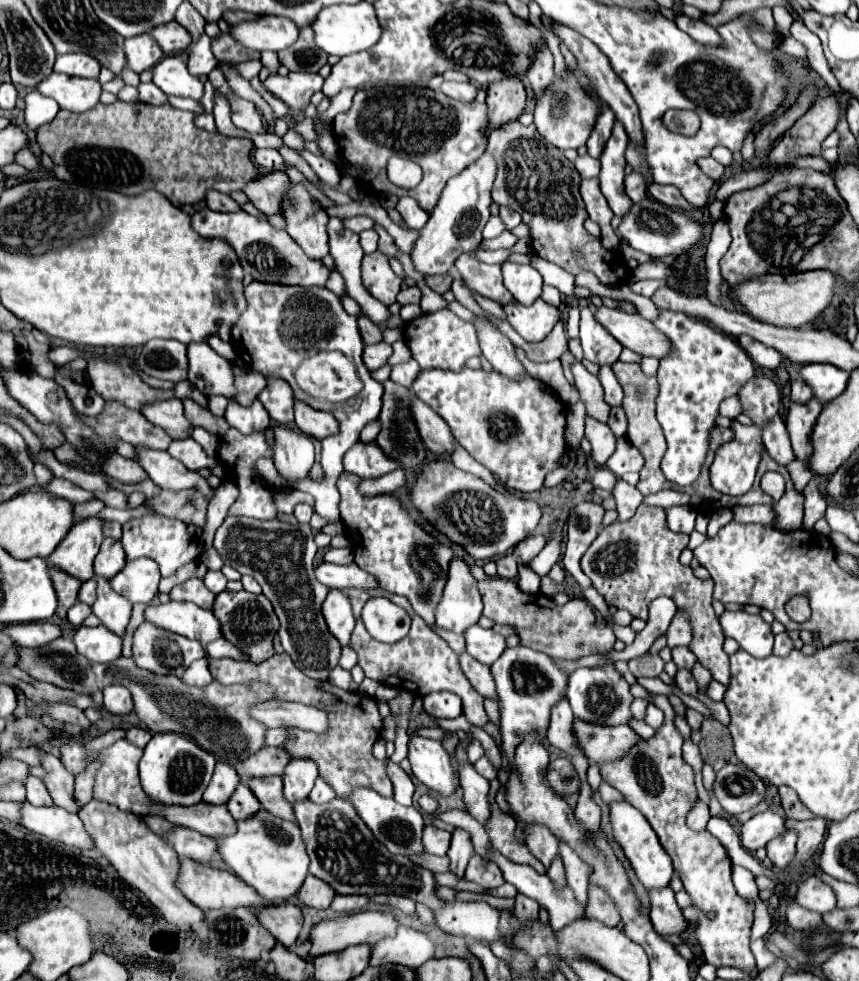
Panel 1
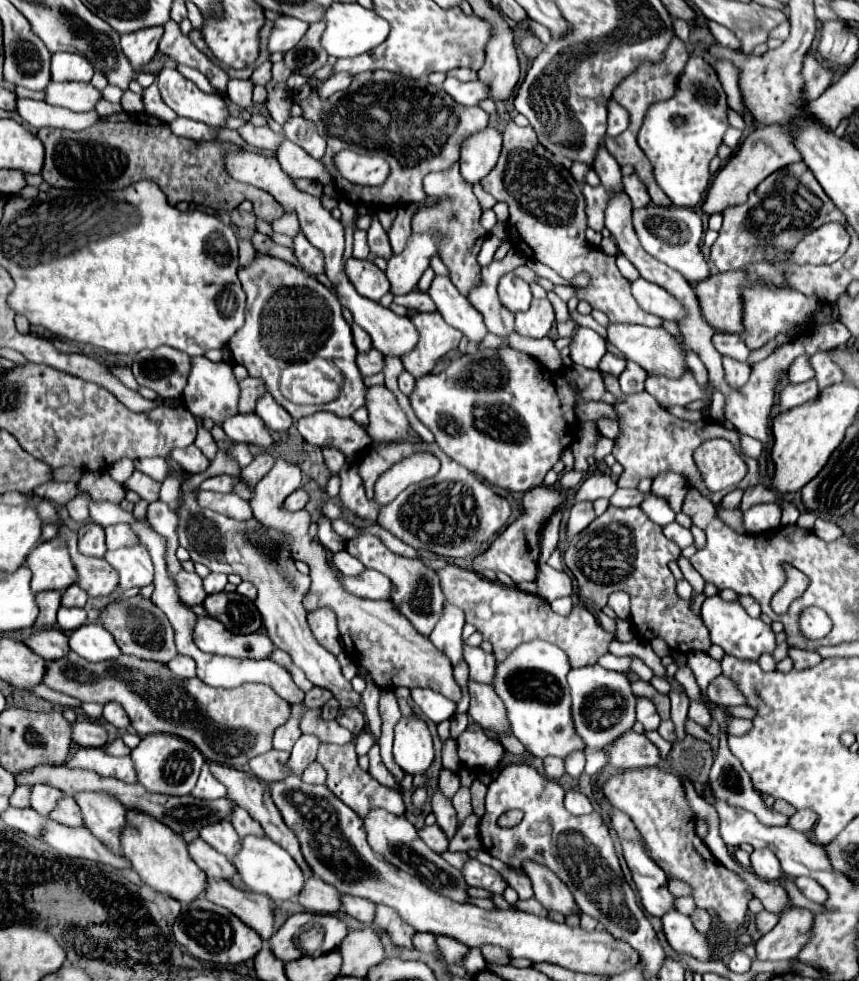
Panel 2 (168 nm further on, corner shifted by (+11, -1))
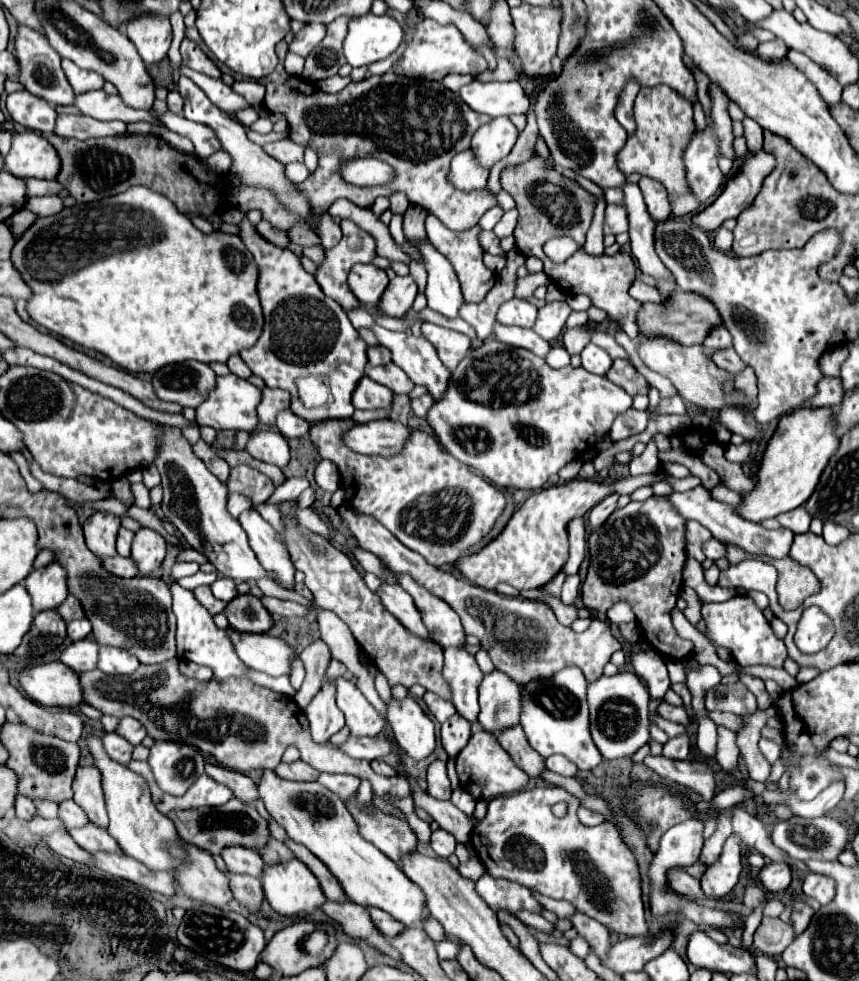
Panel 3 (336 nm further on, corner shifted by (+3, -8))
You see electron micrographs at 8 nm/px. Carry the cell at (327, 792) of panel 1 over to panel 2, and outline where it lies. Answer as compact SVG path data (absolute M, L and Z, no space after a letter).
M313 761L313 763L305 769L305 773L303 773L301 777L303 777L305 783L325 783L327 773L325 773L325 769L323 769L317 761Z

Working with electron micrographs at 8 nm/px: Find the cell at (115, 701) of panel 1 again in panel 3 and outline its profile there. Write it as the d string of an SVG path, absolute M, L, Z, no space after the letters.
M125 716L125 718L119 720L119 726L117 726L115 732L117 732L121 738L125 738L127 742L131 742L133 746L141 744L141 740L147 736L143 724L137 722L135 718L129 718L129 716Z

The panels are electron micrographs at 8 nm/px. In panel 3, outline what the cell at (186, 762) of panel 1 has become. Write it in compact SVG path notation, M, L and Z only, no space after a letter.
M155 742L147 762L159 788L171 796L183 796L205 772L201 750L177 742Z

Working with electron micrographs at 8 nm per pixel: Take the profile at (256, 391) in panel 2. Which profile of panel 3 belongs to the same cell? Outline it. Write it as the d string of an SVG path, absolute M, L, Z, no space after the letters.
M263 388L263 398L257 406L257 416L259 416L259 424L261 426L273 426L273 420L277 416L279 410L287 410L289 408L289 392L281 390L281 388Z

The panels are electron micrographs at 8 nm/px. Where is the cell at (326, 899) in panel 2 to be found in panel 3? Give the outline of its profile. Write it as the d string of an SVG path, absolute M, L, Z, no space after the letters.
M327 900L321 910L335 920L337 924L343 926L343 932L353 936L353 938L363 938L367 940L367 944L375 946L377 950L381 950L383 954L391 956L391 958L399 958L397 952L393 952L393 948L389 948L387 938L373 926L367 908L353 904L351 900L343 900L343 902L331 902Z

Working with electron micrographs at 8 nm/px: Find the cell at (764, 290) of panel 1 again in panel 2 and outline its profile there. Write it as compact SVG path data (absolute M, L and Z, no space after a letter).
M743 271L711 275L695 285L701 315L717 333L741 333L741 287L747 283Z

